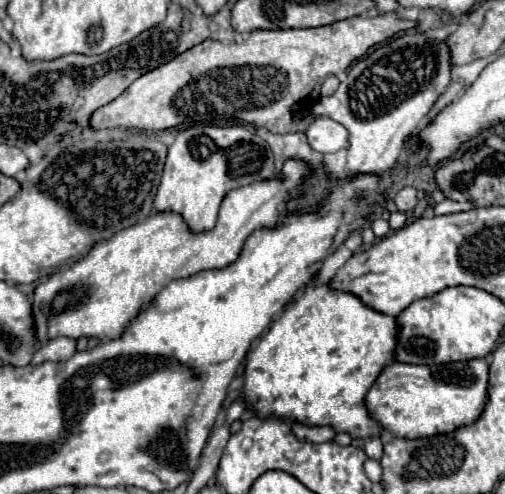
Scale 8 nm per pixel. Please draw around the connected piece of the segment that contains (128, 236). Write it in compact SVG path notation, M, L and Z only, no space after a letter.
M288 160L286 164L284 164L284 168L282 168L282 172L284 172L284 178L274 178L274 180L262 180L262 182L258 182L258 184L250 184L250 186L246 186L246 188L238 188L238 190L234 190L234 192L228 192L228 196L224 198L224 202L222 202L222 206L220 206L220 216L218 216L218 220L216 220L216 226L210 230L210 232L200 232L200 234L192 234L190 230L188 230L188 226L186 226L186 222L184 222L184 218L182 216L178 216L178 214L172 214L172 212L164 212L164 214L154 214L154 216L150 216L150 218L146 218L144 222L138 222L138 224L134 224L134 226L130 226L130 228L126 228L126 230L122 230L122 232L118 232L118 236L112 236L110 240L104 240L102 244L96 244L82 260L78 260L72 268L66 268L64 272L56 272L56 274L52 274L48 280L44 280L44 282L40 282L36 288L34 288L34 300L32 300L32 316L34 316L34 338L36 338L36 342L48 342L48 340L54 340L54 338L58 338L58 336L66 336L66 338L74 338L74 340L80 340L82 336L86 336L86 338L98 338L98 340L102 340L102 338L120 338L122 336L122 332L124 332L124 328L128 326L128 322L132 320L132 318L136 318L136 314L144 308L144 306L148 306L152 300L154 300L154 296L166 286L166 284L170 284L172 280L180 280L180 278L186 278L186 276L192 276L194 272L202 272L202 270L214 270L214 268L226 268L226 264L232 264L234 260L238 260L238 252L242 250L242 244L246 242L246 236L250 236L250 232L254 232L256 228L272 228L278 220L280 220L280 214L278 214L278 202L284 202L284 200L288 200L290 196L296 196L298 194L298 190L300 190L300 182L304 180L304 176L308 176L310 174L310 170L306 168L306 164L302 164L302 160Z

